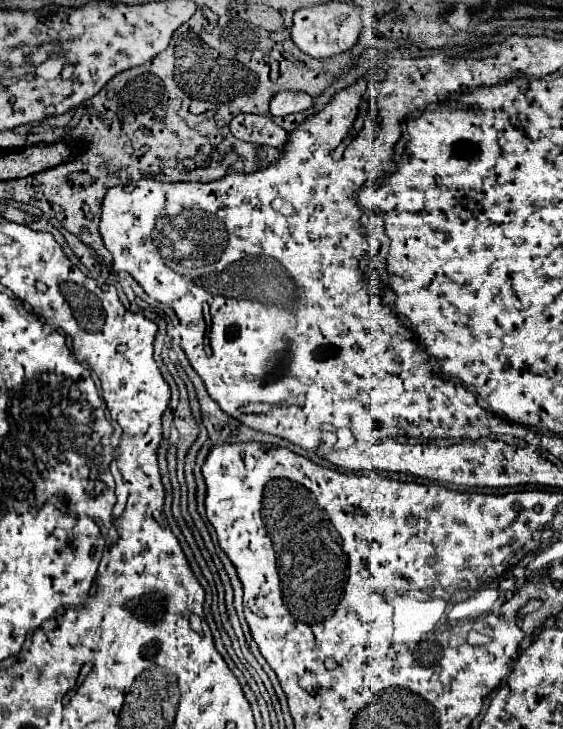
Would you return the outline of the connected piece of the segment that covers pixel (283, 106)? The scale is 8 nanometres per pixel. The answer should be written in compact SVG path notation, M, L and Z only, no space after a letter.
M278 92L270 102L270 114L272 116L288 116L294 112L304 112L312 108L312 98L304 92Z

